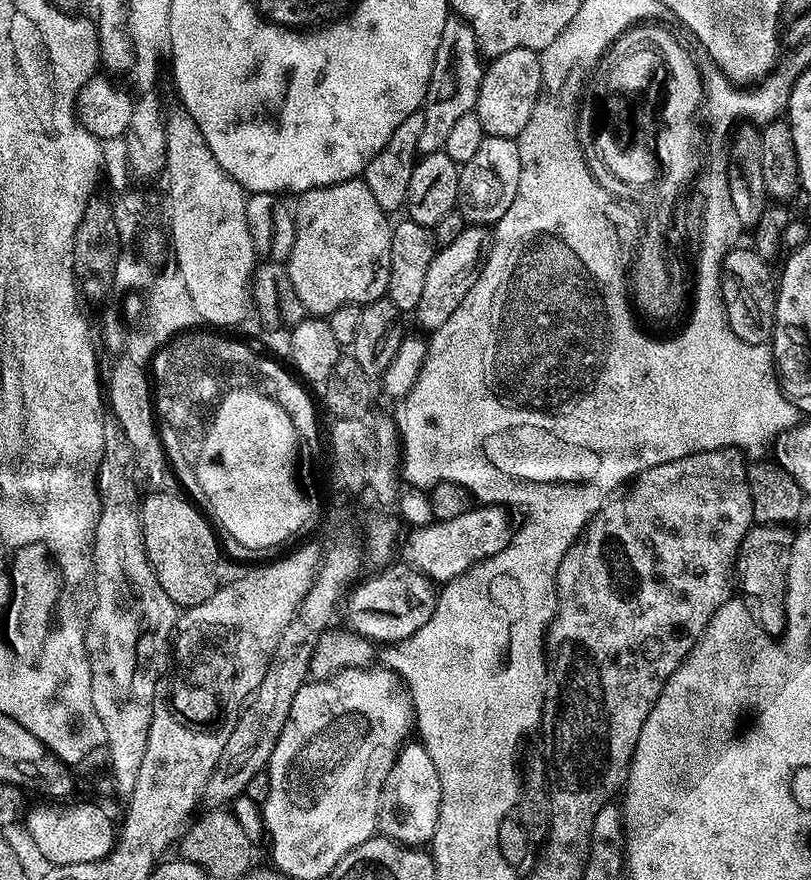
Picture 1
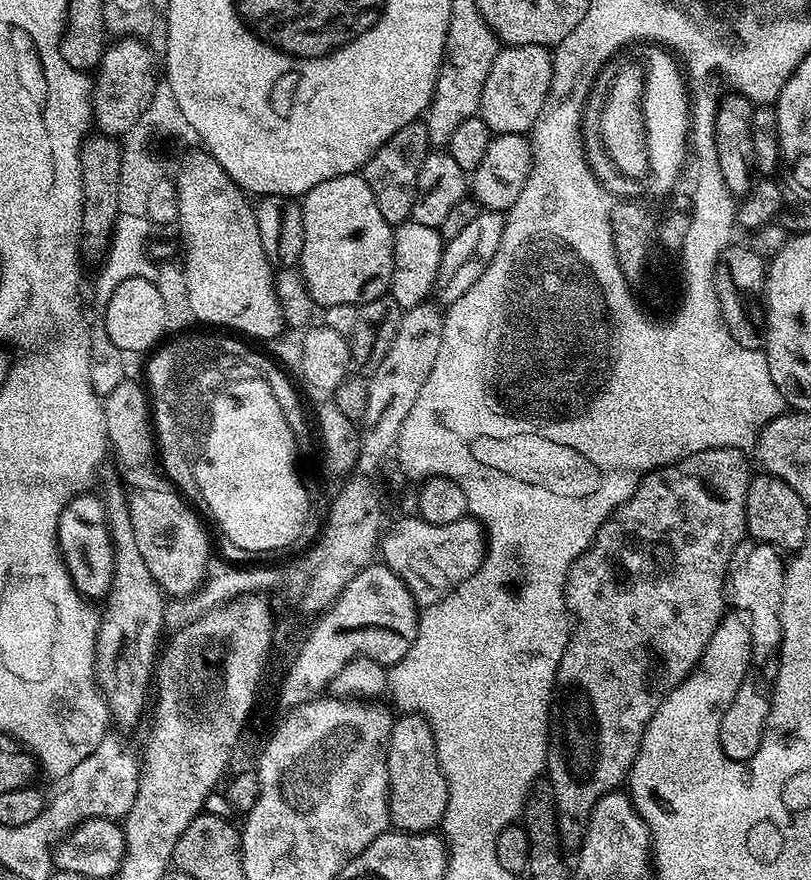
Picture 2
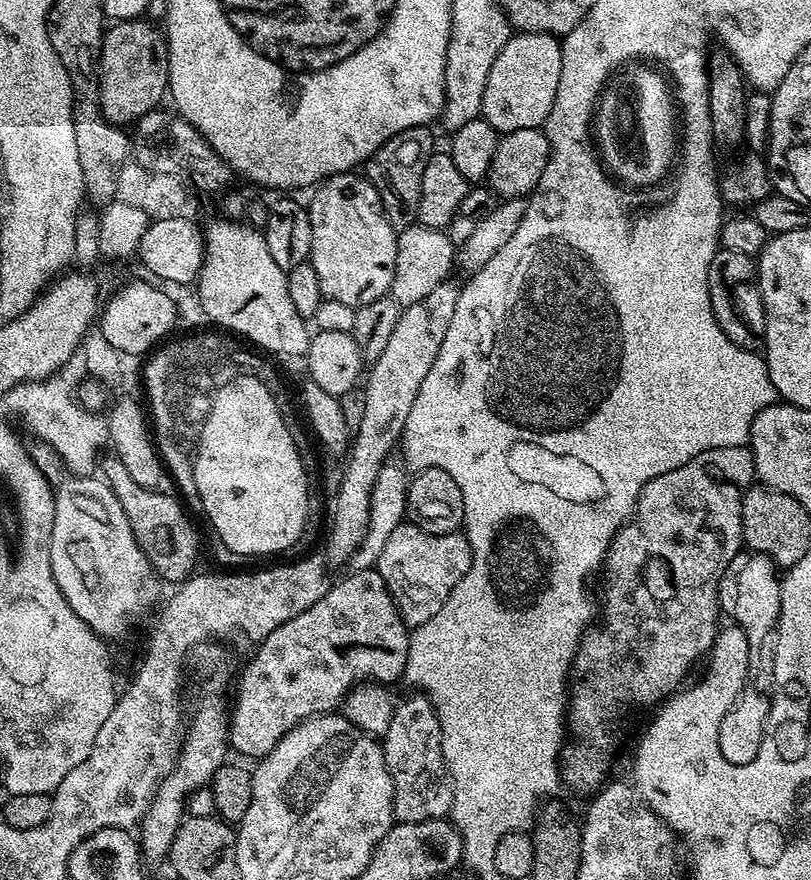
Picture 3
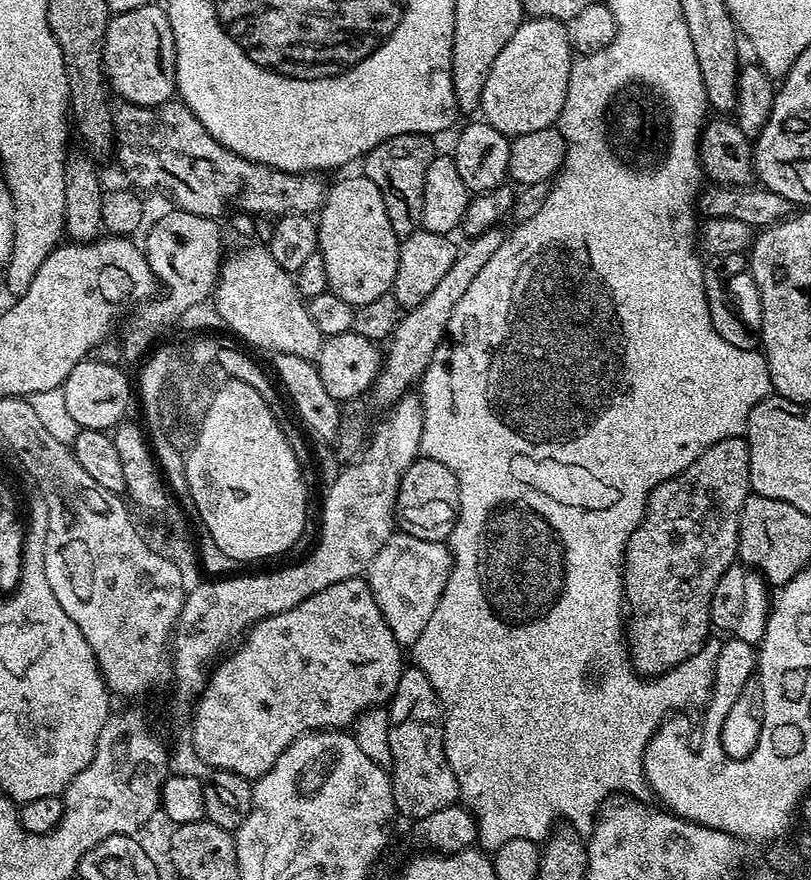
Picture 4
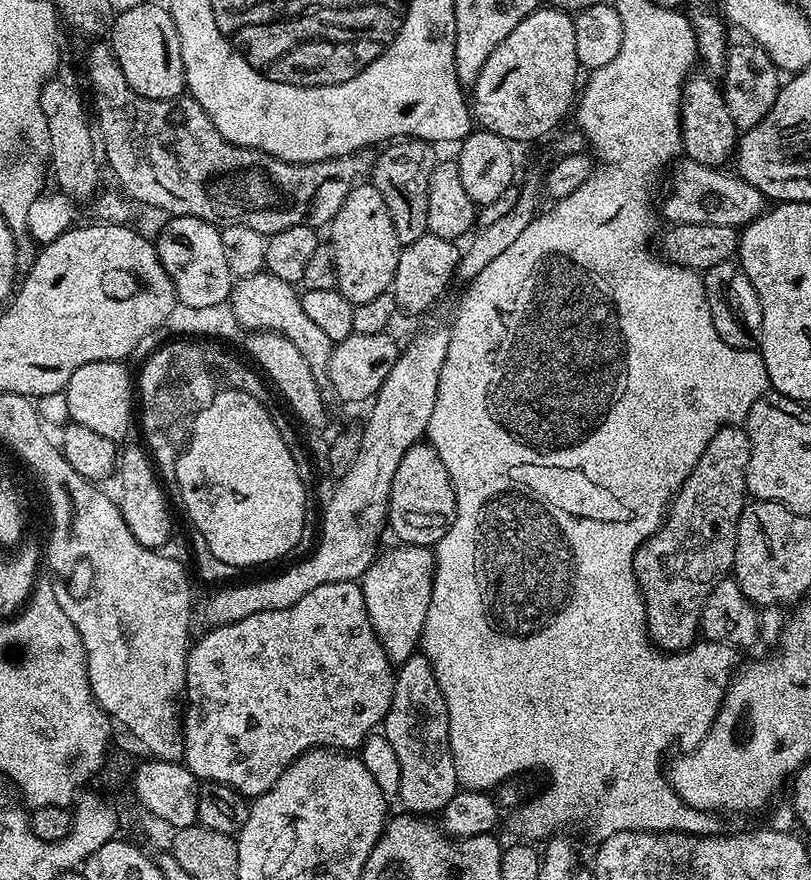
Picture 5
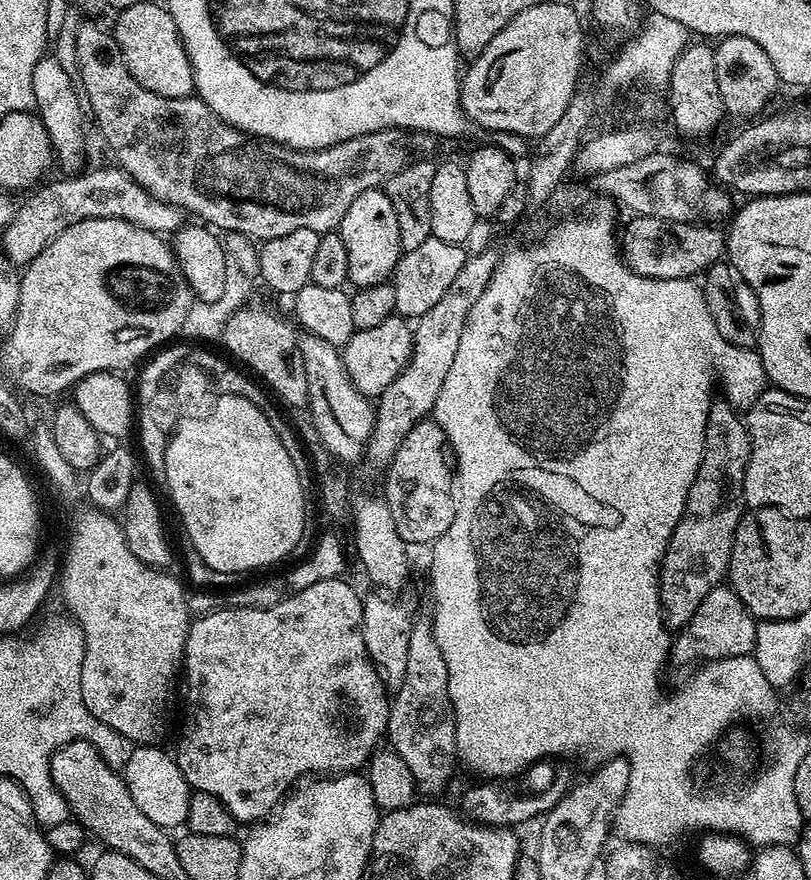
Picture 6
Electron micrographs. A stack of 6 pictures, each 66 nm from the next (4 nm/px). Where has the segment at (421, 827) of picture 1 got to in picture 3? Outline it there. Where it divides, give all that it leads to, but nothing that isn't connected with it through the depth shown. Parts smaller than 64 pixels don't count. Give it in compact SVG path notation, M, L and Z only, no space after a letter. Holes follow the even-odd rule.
M412 695L416 696L408 696L404 701L400 700L395 705L389 729L382 737L384 761L388 767L388 773L392 776L392 785L394 786L392 814L402 824L442 820L452 810L452 777L448 775L448 767L442 754L442 730L438 722L438 714L427 696Z

